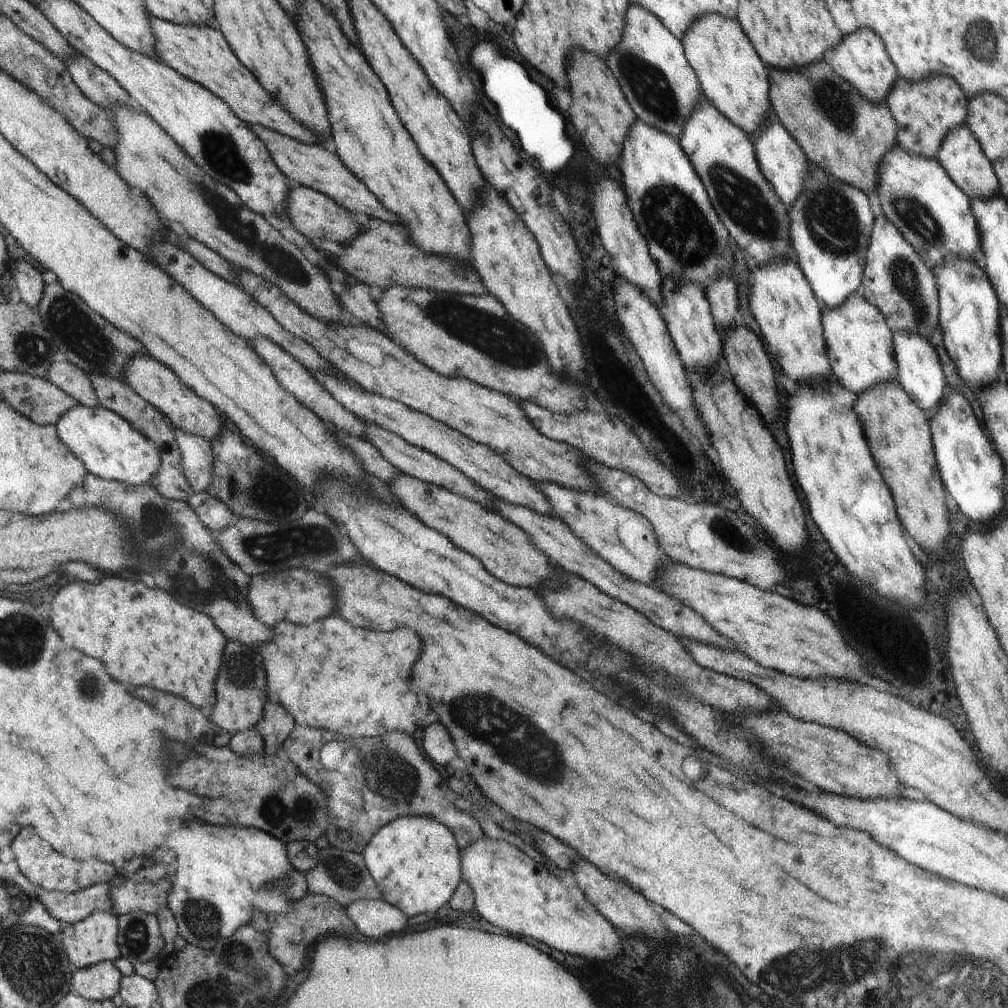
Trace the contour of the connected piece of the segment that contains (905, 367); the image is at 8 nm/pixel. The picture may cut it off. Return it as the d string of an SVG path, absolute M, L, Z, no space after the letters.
M896 331L894 333L894 348L897 356L899 385L908 393L917 405L928 414L934 414L938 406L942 406L944 396L944 372L940 368L936 350L920 333L914 331Z

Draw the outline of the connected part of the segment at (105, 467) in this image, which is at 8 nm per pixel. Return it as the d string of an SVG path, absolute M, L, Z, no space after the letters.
M78 403L54 426L59 431L60 440L71 448L86 465L87 472L94 476L138 486L150 485L159 471L162 458L157 446L119 413L102 406L87 407Z

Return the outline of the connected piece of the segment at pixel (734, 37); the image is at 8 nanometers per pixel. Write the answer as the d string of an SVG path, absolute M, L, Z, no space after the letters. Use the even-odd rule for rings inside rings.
M720 13L704 14L681 39L687 60L700 79L703 96L749 135L758 134L772 115L769 70L738 18L731 19Z

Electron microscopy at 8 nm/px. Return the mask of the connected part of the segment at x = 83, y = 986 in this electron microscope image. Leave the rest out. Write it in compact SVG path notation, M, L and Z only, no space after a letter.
M104 961L79 969L71 980L72 991L91 1001L114 998L122 986L122 974L113 962Z

